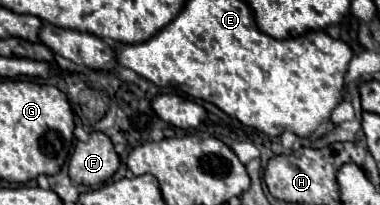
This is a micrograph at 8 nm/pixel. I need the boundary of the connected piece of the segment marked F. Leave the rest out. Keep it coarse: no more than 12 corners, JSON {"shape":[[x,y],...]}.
{"shape":[[103,132],[77,142],[69,160],[75,184],[105,184],[119,168]]}

